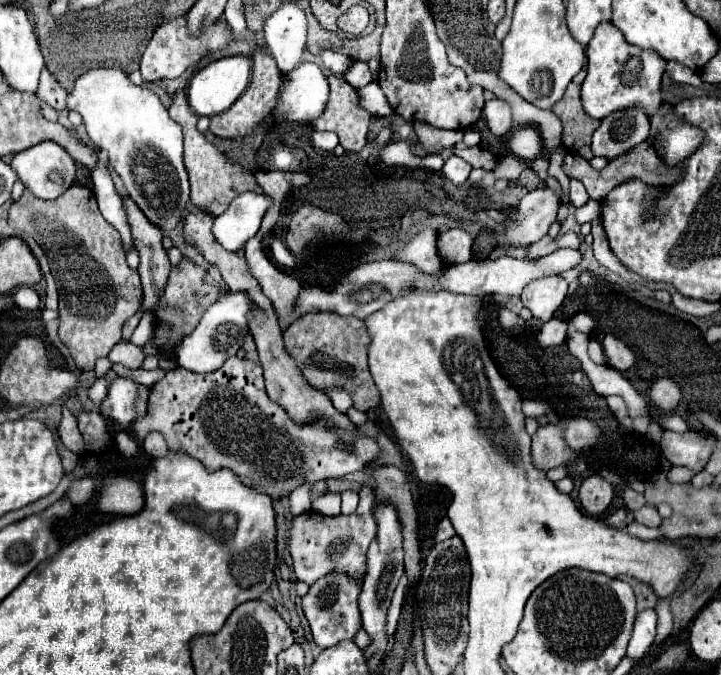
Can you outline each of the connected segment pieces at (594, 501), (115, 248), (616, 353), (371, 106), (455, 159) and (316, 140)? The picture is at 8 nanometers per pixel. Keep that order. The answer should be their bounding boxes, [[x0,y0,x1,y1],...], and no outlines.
[[580,478,612,516],[8,186,142,372],[602,336,634,372],[358,82,392,116],[442,154,472,184],[312,132,338,152]]

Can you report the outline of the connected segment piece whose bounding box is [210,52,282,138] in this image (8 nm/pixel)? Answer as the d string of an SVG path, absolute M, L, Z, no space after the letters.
M256 52L252 56L252 82L248 90L224 114L210 118L210 130L222 138L238 138L252 132L256 124L272 116L272 102L276 100L276 90L280 88L280 82L282 82L282 72L278 70L276 62L268 58L264 52Z

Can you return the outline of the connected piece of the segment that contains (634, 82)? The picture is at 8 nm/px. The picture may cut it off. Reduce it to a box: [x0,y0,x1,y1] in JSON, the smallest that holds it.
[582,22,664,120]

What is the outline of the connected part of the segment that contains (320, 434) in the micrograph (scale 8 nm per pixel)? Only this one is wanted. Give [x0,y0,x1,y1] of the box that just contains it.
[134,356,380,500]

